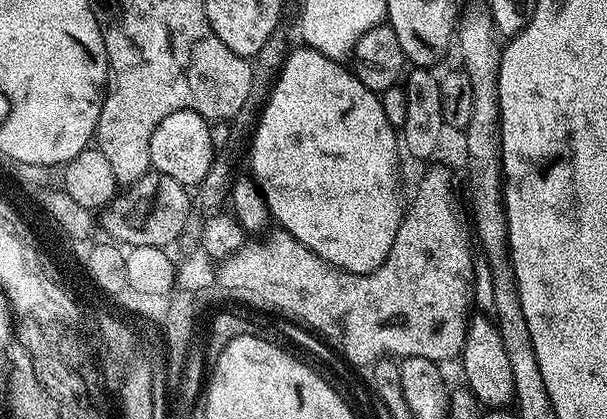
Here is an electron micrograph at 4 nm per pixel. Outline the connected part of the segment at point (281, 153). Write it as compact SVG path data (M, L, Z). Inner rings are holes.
M300 46L300 49L289 51L283 68L280 69L264 101L264 107L260 109L260 120L256 124L256 130L250 141L250 156L252 152L251 179L255 180L264 196L268 207L269 217L276 220L281 229L289 232L300 244L305 244L310 251L318 254L321 260L327 264L333 264L354 274L366 274L378 270L386 262L390 250L394 246L394 238L398 238L398 226L404 220L405 205L400 205L400 156L402 157L402 144L398 139L397 129L390 126L386 119L386 110L382 110L382 102L377 93L370 91L356 77L351 67L345 66L341 61L326 58L326 54L318 54L313 48Z

